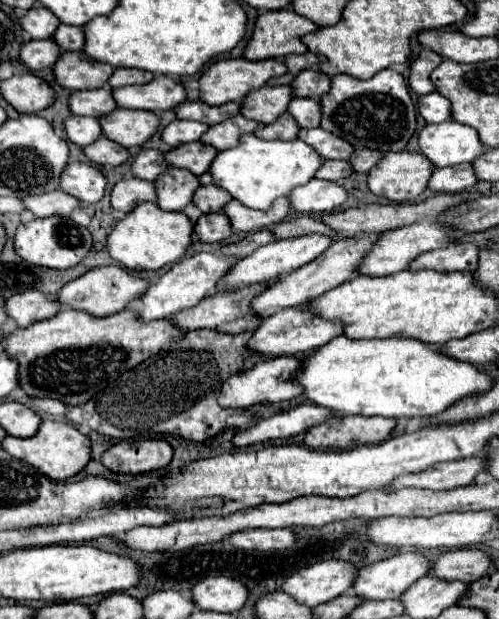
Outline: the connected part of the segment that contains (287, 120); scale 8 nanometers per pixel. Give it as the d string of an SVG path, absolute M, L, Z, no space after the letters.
M283 113L273 123L259 127L255 131L255 135L261 139L285 139L285 141L289 141L289 139L297 139L297 131L299 131L299 125L293 121L293 117L289 113Z

